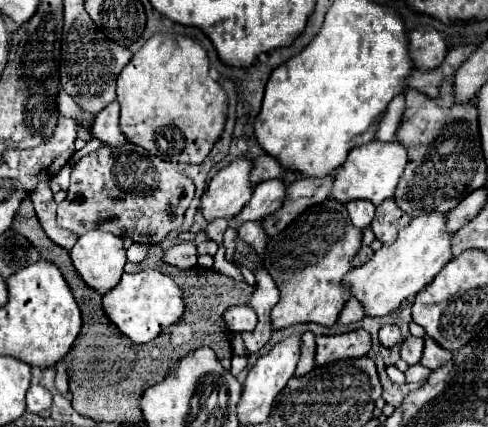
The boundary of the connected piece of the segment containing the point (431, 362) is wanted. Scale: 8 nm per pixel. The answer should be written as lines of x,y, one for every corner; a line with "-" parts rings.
425,335
425,349
423,349
423,357
421,357
421,365
427,369
437,369
441,365
445,365
445,361
449,361
451,353
441,349
431,337

